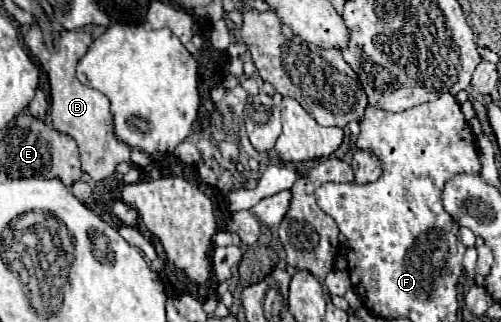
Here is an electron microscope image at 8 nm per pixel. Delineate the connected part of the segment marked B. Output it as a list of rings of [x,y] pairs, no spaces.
[[[36,18],[36,26],[32,26],[30,32],[24,36],[24,44],[48,72],[52,126],[58,132],[64,132],[76,140],[82,160],[82,172],[86,172],[96,182],[110,178],[120,162],[130,160],[130,146],[114,134],[110,100],[102,92],[84,86],[76,78],[76,64],[92,44],[92,34],[86,30],[68,32],[58,24],[42,22]]]

